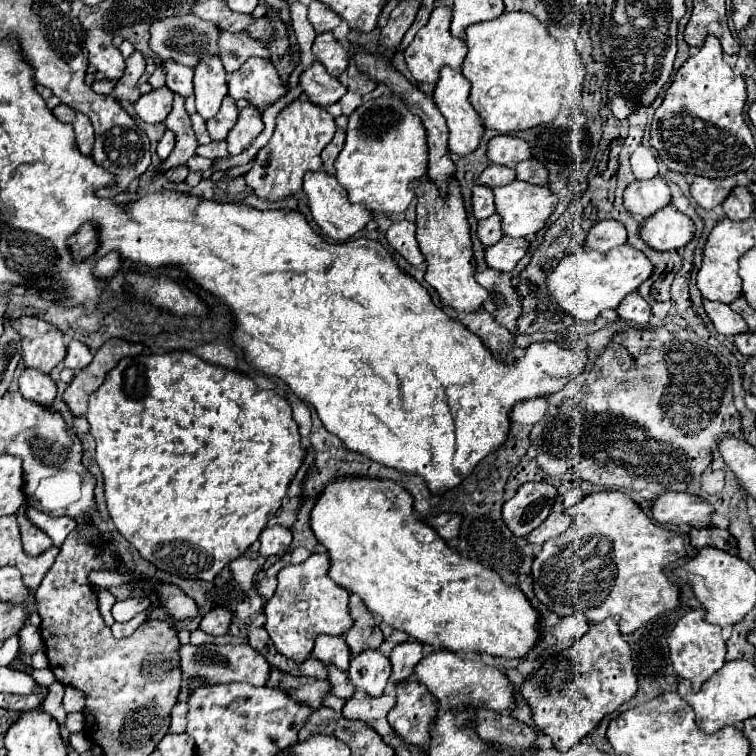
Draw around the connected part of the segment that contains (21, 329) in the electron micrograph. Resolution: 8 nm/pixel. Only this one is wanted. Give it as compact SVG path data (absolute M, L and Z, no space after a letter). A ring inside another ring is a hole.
M22 316L22 318L10 318L8 324L20 334L22 344L22 366L34 368L44 374L50 374L50 370L64 360L66 356L66 342L58 328L52 324Z

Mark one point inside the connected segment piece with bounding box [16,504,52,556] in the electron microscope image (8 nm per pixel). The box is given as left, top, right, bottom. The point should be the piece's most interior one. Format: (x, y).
(34, 541)

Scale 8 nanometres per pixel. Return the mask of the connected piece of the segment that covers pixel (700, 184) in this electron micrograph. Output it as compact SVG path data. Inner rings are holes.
M696 176L694 182L690 184L690 194L692 194L692 198L696 200L698 206L712 210L712 208L716 208L718 204L724 202L724 198L730 194L730 190L734 186L736 186L734 176L728 176L728 178L722 178L722 180Z

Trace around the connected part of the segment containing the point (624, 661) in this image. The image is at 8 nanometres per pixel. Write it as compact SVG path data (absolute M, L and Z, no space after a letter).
M616 618L590 624L588 632L570 648L570 654L572 652L576 652L576 656L556 654L548 658L520 686L520 696L532 710L534 726L548 734L554 740L554 748L560 752L570 750L580 738L594 730L602 718L630 702L638 692L632 652L628 642L622 640Z

